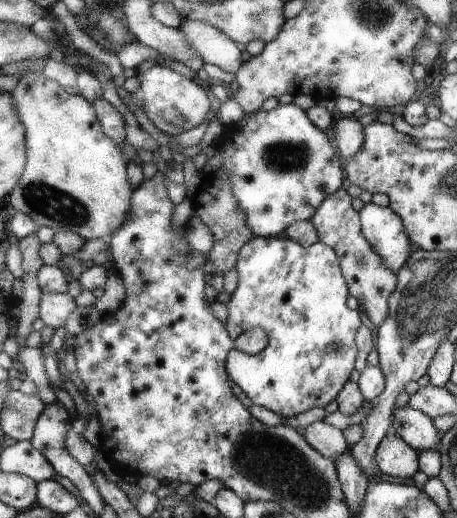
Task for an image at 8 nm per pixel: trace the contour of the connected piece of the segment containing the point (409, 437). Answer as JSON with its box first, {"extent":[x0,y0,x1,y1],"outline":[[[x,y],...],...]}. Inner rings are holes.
{"extent":[391,405,441,453],"outline":[[[408,405],[394,411],[391,429],[418,453],[435,450],[441,442],[439,430],[433,425],[432,418]]]}

